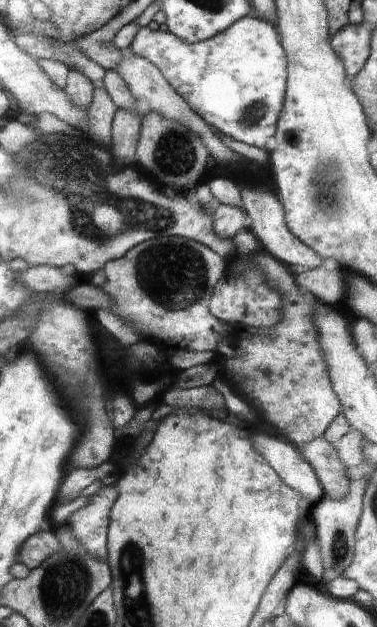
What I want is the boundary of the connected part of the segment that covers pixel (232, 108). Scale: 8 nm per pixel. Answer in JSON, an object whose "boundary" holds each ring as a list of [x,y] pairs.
{"boundary":[[[245,16],[231,24],[223,33],[194,44],[184,42],[167,29],[152,31],[148,26],[143,26],[135,34],[129,49],[135,56],[143,56],[154,63],[193,111],[209,125],[235,141],[265,149],[267,139],[277,132],[289,80],[289,62],[281,45],[281,34],[277,25],[259,16]]]}

